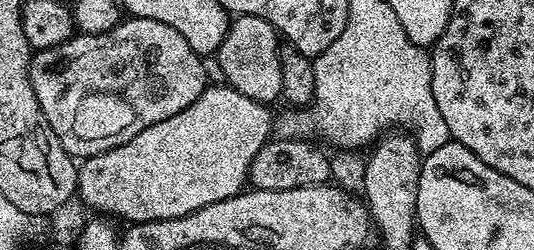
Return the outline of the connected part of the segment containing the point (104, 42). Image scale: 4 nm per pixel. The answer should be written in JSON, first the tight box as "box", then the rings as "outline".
{"box":[29,17,207,159],"outline":[[[129,17],[111,31],[103,31],[103,35],[82,33],[62,45],[36,50],[29,63],[29,78],[35,99],[39,99],[39,107],[43,107],[43,115],[47,115],[47,123],[61,146],[70,157],[84,159],[111,151],[115,145],[139,135],[139,131],[155,127],[155,123],[163,123],[163,119],[171,119],[171,115],[191,107],[207,87],[201,61],[202,54],[194,51],[175,27],[155,19]]]}

